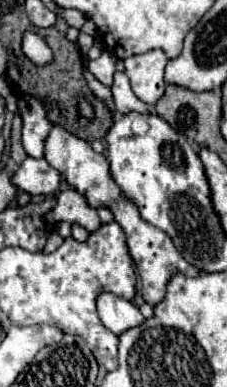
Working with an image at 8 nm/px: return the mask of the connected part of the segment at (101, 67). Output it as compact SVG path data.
M104 50L100 58L88 60L88 66L94 68L94 76L100 78L104 86L112 86L112 76L116 72L116 56L112 52Z

